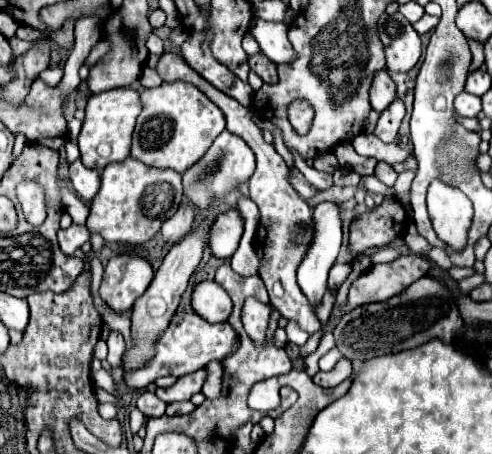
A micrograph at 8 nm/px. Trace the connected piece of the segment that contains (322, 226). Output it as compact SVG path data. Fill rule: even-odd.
M320 202L314 208L314 240L310 250L306 252L300 268L298 268L298 286L304 292L304 296L308 298L312 310L316 312L318 304L322 302L324 292L328 290L326 280L328 280L328 272L332 268L332 264L336 262L336 256L340 252L340 244L342 244L342 222L340 222L340 212L338 212L338 204L334 202Z

